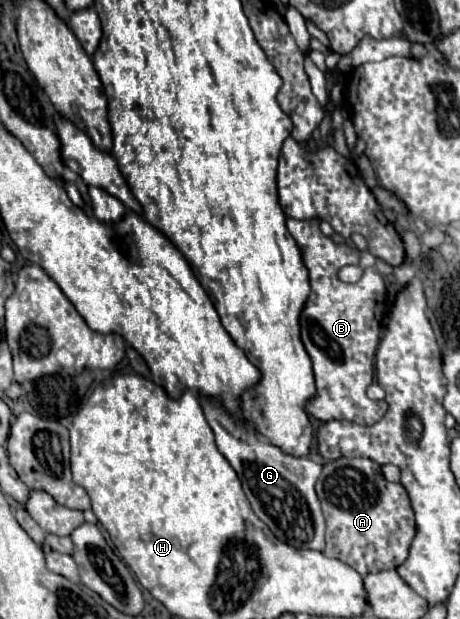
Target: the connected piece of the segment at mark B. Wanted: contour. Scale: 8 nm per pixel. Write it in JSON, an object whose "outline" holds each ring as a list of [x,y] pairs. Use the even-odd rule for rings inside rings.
{"outline":[[[287,220],[287,228],[295,242],[303,246],[303,260],[305,266],[309,268],[311,276],[311,294],[309,300],[301,312],[301,338],[307,346],[307,352],[313,360],[313,370],[315,370],[315,382],[317,382],[317,396],[307,404],[307,412],[315,416],[317,420],[351,420],[361,426],[373,426],[379,422],[385,412],[387,412],[387,402],[385,400],[371,400],[367,396],[367,386],[373,382],[375,352],[379,344],[383,326],[381,325],[386,312],[386,288],[382,276],[379,276],[373,268],[365,268],[363,276],[357,284],[345,284],[339,280],[337,272],[339,268],[347,264],[357,264],[359,262],[359,250],[351,246],[339,246],[331,238],[327,238],[319,226],[317,220]]]}

